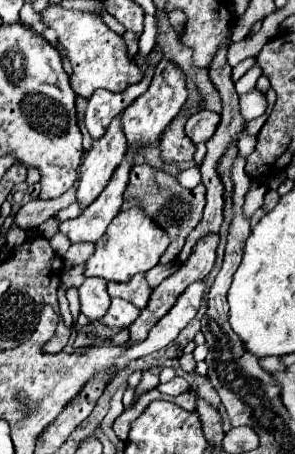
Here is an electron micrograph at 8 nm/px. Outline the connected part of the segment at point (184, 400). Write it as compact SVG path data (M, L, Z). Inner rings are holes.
M186 391L186 393L178 395L178 397L172 397L170 401L176 403L176 405L180 405L186 411L196 411L196 397L194 397L192 391Z

